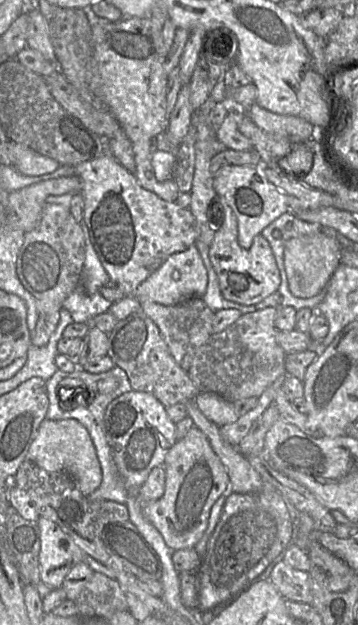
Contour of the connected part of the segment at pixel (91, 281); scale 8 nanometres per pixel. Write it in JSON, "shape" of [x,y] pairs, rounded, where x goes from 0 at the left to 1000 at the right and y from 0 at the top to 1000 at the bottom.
{"shape":[[[229,354],[223,355],[223,362],[237,386],[237,416],[226,435],[223,453],[209,461],[209,464],[182,478],[176,483],[176,493],[196,499],[204,514],[249,518],[260,507],[299,499],[313,486],[313,483],[293,478],[279,469],[279,461],[307,446],[307,443],[285,426],[279,414],[265,402],[240,358]]]}

